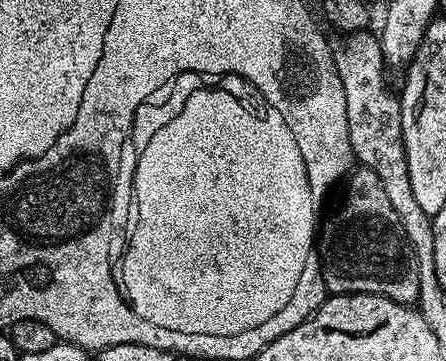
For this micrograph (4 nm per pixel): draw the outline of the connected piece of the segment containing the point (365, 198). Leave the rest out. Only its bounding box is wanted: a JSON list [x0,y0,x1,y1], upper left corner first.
[319,167,421,305]

